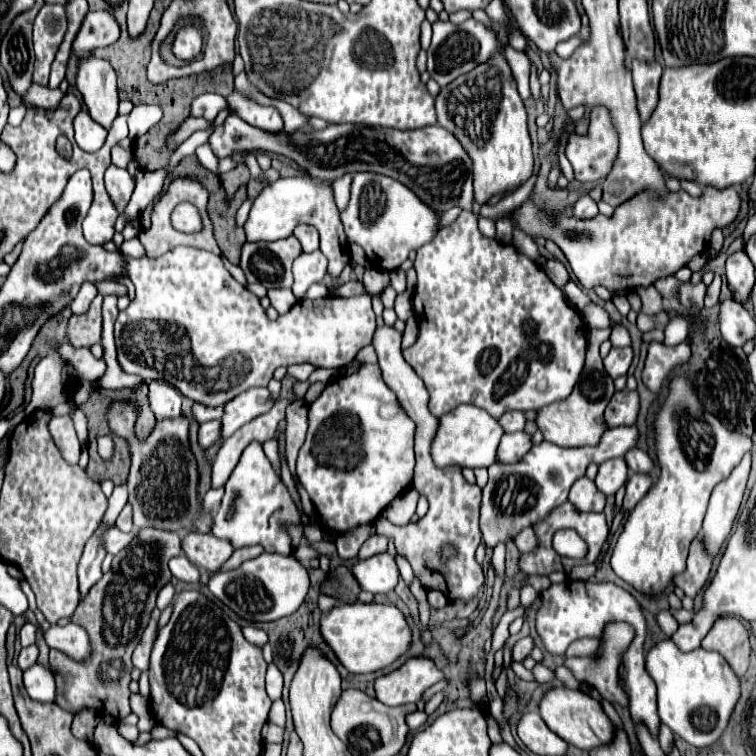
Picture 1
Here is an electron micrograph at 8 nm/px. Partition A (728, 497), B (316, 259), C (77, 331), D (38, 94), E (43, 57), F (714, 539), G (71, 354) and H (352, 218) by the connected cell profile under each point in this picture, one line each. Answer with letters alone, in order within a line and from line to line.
A F
B
C
D
E
G
H

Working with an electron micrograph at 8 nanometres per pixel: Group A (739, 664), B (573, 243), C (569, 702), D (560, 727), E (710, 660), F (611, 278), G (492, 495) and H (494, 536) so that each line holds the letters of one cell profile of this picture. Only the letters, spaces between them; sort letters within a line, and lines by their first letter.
A
B F
C D
E
G H

